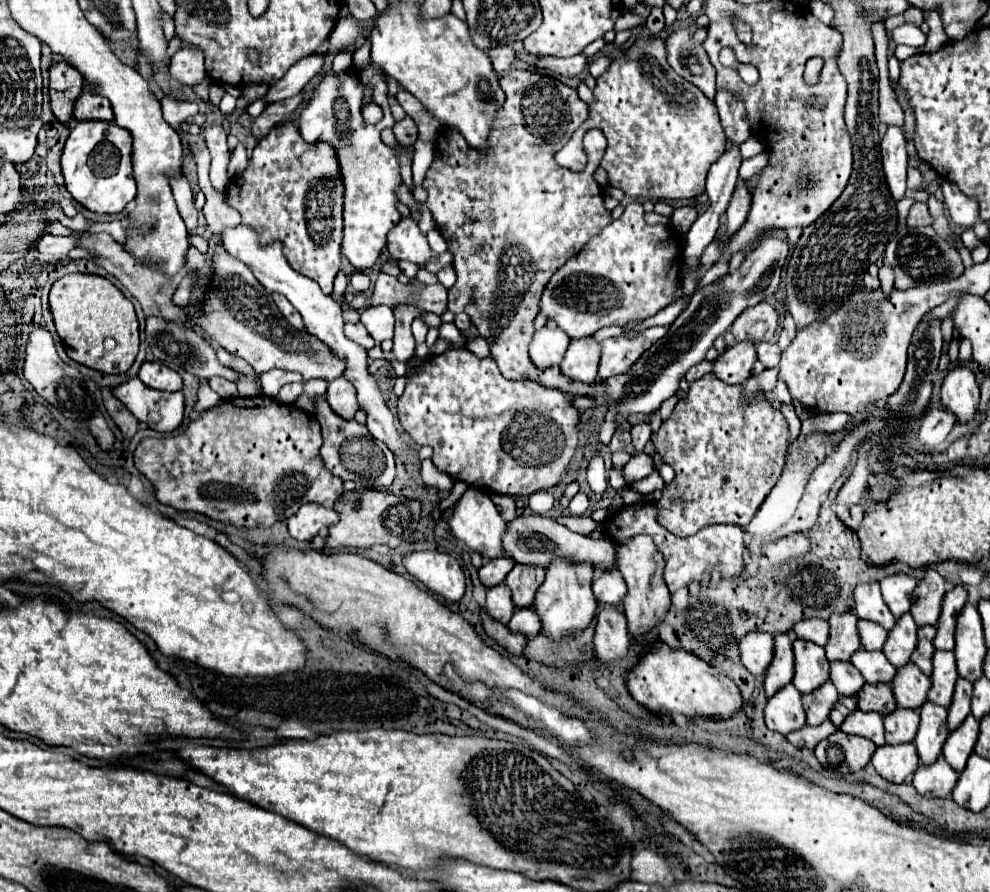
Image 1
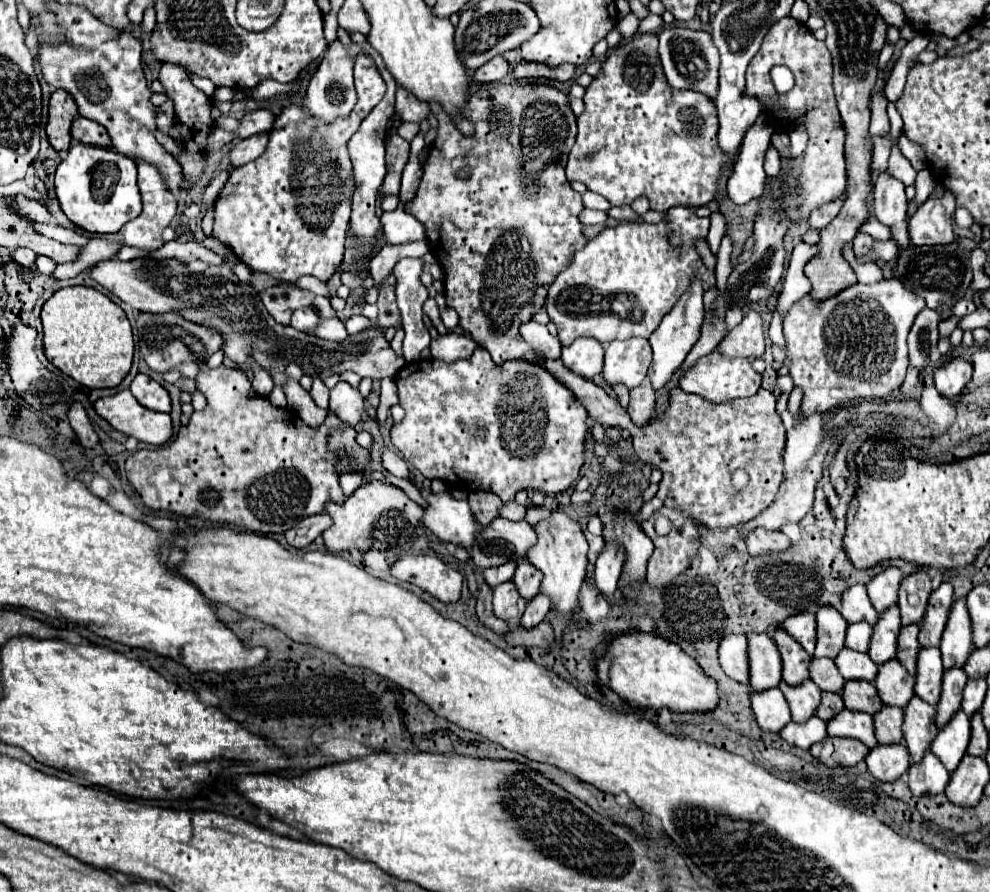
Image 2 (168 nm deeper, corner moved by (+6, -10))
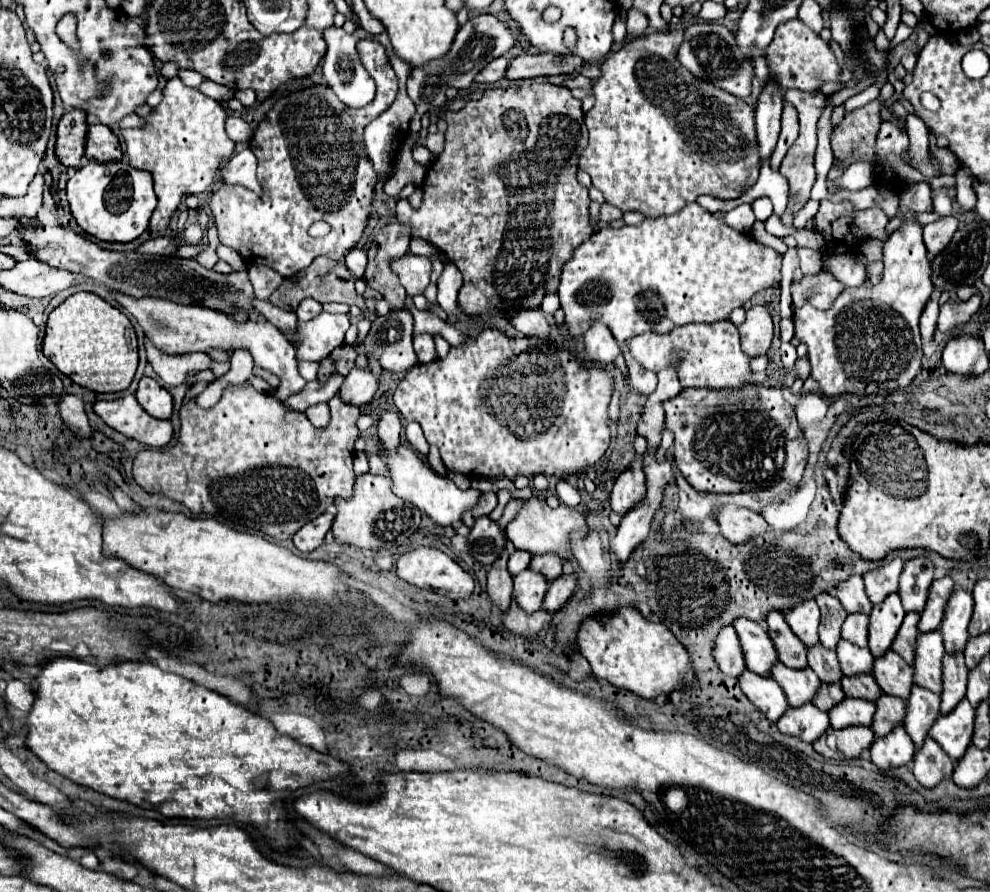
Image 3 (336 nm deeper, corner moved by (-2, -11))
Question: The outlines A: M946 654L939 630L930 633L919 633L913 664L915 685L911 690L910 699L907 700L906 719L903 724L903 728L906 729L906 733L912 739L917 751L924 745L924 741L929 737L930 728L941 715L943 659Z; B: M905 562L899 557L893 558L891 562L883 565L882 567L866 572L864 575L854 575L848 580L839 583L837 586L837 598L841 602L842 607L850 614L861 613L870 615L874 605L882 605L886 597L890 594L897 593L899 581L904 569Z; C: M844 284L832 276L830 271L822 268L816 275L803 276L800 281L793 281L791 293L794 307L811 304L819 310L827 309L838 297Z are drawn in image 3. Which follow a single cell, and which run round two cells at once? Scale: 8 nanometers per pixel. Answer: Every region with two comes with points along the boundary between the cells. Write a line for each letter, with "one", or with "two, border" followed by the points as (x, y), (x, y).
A: two, border (915, 685), (920, 685), (940, 695)
B: two, border (862, 576), (865, 594), (873, 605)
C: one

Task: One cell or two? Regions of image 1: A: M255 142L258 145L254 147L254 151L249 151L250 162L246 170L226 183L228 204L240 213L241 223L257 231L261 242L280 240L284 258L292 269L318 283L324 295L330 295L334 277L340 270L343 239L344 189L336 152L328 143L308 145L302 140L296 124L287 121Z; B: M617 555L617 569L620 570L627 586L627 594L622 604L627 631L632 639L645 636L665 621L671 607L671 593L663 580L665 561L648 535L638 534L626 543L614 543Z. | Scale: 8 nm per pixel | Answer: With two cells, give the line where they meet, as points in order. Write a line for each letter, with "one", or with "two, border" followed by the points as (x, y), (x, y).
A: one
B: one

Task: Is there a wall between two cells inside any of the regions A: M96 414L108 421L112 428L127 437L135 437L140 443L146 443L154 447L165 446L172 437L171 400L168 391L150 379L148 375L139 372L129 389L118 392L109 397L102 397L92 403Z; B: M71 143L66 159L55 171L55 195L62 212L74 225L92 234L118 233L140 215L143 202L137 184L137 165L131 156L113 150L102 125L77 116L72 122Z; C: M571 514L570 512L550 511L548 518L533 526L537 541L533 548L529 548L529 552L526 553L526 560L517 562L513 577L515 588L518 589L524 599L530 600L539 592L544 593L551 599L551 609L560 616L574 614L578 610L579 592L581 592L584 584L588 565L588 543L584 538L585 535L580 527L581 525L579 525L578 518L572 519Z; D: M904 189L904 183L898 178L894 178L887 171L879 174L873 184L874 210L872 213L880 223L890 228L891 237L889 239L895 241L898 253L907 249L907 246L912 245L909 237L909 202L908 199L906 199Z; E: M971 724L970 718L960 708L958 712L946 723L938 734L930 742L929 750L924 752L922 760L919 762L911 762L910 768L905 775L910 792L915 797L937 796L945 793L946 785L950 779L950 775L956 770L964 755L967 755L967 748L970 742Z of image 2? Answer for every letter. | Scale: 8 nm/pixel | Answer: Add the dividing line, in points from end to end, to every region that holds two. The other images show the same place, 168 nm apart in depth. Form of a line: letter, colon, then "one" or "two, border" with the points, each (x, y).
A: two, border (129, 389), (131, 394), (147, 408), (168, 414)
B: two, border (73, 140), (84, 144), (112, 148)
C: two, border (526, 560), (542, 573), (539, 586), (540, 591)
D: one
E: two, border (928, 750), (940, 762), (951, 773)

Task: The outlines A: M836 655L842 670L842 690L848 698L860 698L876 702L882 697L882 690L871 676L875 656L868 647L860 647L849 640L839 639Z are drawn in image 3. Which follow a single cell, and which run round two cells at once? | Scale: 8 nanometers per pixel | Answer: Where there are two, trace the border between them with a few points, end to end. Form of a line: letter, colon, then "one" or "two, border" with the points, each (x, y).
A: two, border (870, 674), (860, 673), (843, 677)

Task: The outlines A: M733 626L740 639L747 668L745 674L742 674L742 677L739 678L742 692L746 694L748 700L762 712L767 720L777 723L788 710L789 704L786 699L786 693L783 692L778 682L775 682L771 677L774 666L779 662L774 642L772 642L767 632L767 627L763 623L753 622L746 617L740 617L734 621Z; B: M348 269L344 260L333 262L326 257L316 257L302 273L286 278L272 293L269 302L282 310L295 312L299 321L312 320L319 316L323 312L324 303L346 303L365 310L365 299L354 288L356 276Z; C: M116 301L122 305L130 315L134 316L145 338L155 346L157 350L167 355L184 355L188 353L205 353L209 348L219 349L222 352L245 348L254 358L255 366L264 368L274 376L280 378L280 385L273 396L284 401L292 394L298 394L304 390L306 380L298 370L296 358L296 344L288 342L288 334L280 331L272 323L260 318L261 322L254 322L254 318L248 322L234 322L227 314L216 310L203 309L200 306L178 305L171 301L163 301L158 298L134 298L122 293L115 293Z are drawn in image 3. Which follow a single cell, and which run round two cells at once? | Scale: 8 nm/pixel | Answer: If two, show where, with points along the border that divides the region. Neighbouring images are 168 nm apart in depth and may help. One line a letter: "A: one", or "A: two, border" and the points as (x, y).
A: two, border (747, 670), (749, 669), (759, 675), (770, 677)
B: two, border (322, 304), (311, 297), (306, 297), (297, 306), (295, 311)
C: one

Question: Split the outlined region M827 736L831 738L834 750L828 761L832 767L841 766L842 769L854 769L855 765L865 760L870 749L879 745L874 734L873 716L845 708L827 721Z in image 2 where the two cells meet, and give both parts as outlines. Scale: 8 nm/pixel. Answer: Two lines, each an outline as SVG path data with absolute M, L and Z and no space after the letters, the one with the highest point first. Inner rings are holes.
M845 708L827 721L827 736L858 739L870 749L879 745L874 734L873 716Z
M832 737L833 752L829 757L832 767L841 766L842 769L852 770L855 765L865 760L870 748L858 739L850 737Z

